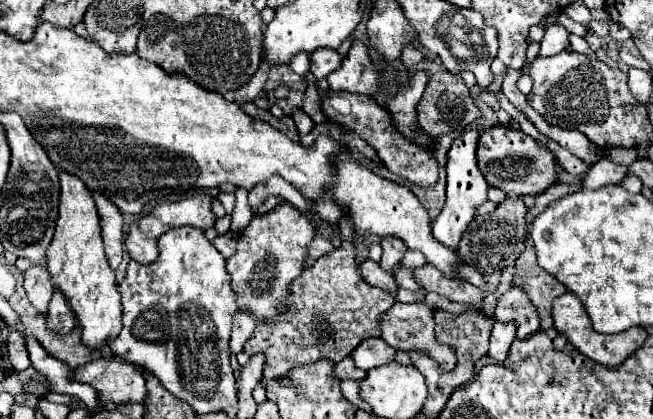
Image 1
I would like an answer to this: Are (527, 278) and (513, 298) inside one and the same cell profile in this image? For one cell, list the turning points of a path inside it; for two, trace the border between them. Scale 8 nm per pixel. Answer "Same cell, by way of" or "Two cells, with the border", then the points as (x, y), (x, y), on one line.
Two cells, with the border (512, 286), (521, 287), (528, 293), (530, 301), (538, 310), (541, 329)

